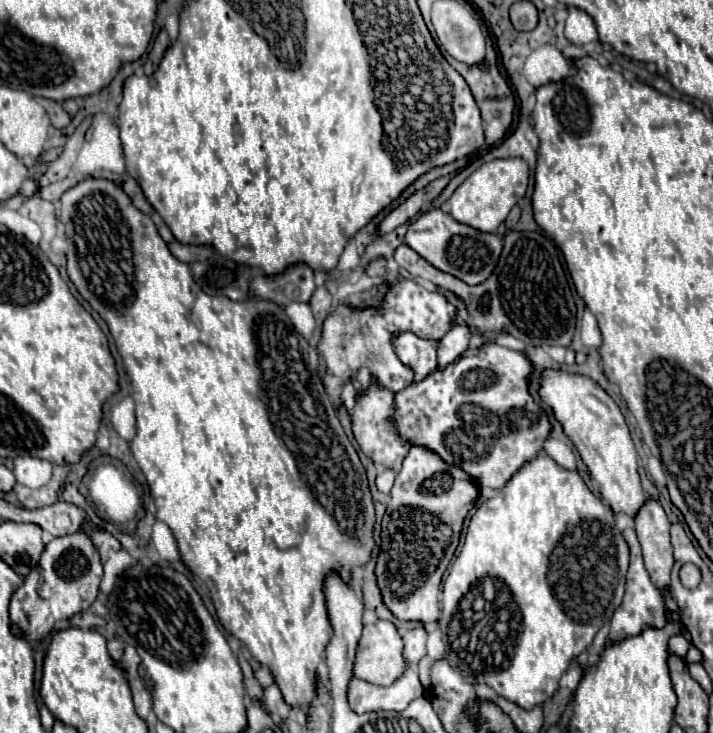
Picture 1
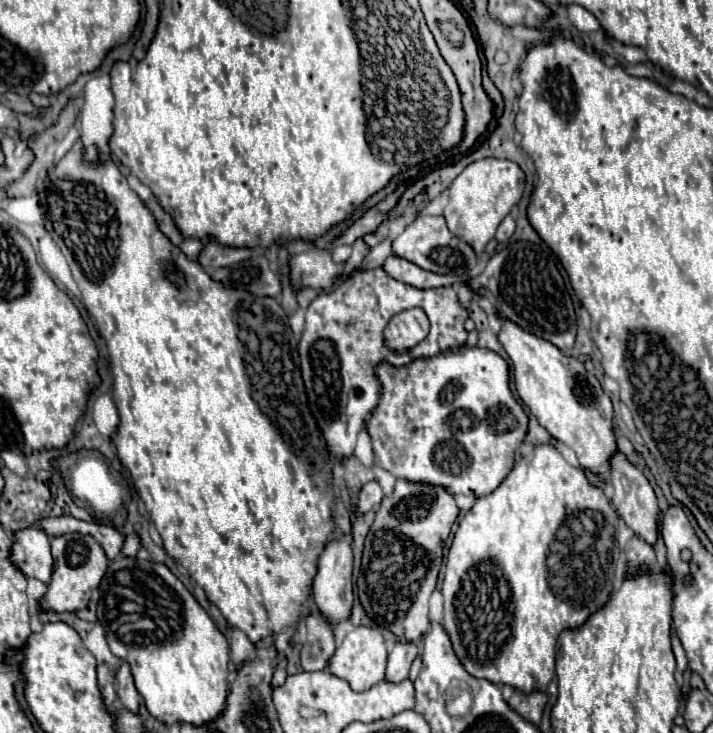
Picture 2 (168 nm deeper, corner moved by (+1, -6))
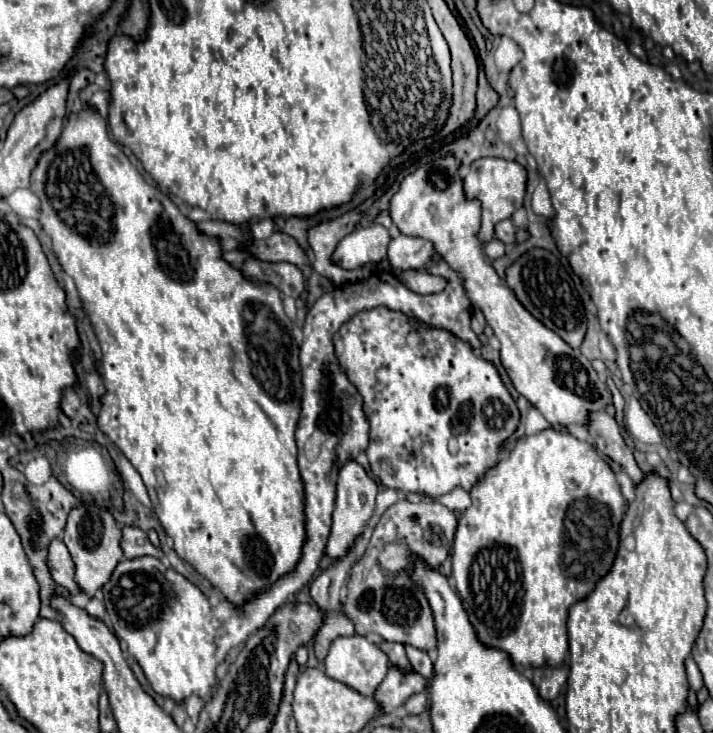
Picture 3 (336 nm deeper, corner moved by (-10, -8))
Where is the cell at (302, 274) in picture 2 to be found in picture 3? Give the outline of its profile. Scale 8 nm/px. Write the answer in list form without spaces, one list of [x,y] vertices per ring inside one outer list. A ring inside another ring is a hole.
[[[372,223],[370,227],[354,229],[348,233],[334,251],[334,263],[342,269],[356,269],[366,263],[380,263],[386,257],[386,247],[390,243],[388,229]]]

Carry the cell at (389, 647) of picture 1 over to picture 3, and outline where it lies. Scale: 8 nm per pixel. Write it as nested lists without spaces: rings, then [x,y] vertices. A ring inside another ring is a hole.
[[[352,635],[352,637],[336,637],[328,649],[328,655],[324,657],[324,673],[350,689],[362,693],[362,695],[374,695],[376,687],[388,673],[388,657],[380,651],[376,643],[370,643],[362,635]]]

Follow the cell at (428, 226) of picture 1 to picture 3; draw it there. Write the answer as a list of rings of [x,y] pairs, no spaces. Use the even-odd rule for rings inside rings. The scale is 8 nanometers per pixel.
[[[408,235],[394,237],[386,253],[390,267],[398,271],[426,267],[426,261],[430,261],[432,255],[434,255],[434,249],[430,241],[420,239],[420,237],[408,237]]]

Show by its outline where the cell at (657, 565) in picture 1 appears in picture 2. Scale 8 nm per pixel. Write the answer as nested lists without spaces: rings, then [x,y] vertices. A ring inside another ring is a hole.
[[[615,453],[615,457],[611,459],[611,483],[615,487],[613,507],[617,509],[619,517],[639,539],[643,539],[649,545],[655,545],[659,539],[659,505],[647,477],[641,473],[641,469],[627,463],[623,453]]]

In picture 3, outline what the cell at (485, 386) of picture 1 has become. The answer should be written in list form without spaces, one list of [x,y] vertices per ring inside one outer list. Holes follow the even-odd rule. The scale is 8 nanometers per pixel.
[[[376,307],[370,311],[362,311],[362,313],[354,315],[348,323],[344,323],[344,327],[340,327],[340,331],[334,335],[334,347],[336,347],[336,357],[340,359],[340,367],[344,367],[346,375],[348,375],[348,381],[358,389],[358,393],[364,399],[364,413],[366,413],[366,419],[370,425],[370,431],[368,431],[370,443],[366,447],[366,455],[370,459],[370,469],[380,479],[380,483],[388,489],[400,489],[404,493],[424,493],[428,497],[440,497],[444,493],[450,493],[456,487],[470,491],[476,485],[476,481],[486,473],[486,469],[496,465],[498,449],[500,449],[502,441],[506,441],[514,433],[514,429],[518,427],[520,411],[518,411],[514,399],[510,397],[508,389],[504,387],[496,367],[490,361],[476,357],[472,353],[472,347],[468,343],[456,339],[450,331],[428,327],[428,325],[424,325],[424,323],[420,323],[420,321],[400,313],[400,311]]]

